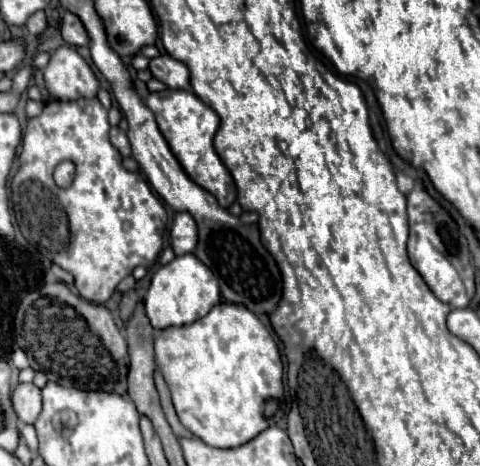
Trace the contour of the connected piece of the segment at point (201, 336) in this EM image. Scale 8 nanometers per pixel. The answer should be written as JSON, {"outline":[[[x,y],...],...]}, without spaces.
{"outline":[[[222,301],[216,307],[212,307],[208,315],[196,319],[190,325],[166,327],[154,339],[154,351],[156,365],[168,383],[180,423],[210,447],[240,447],[280,419],[268,415],[266,407],[268,401],[280,403],[284,399],[282,359],[268,329],[246,307]]]}

